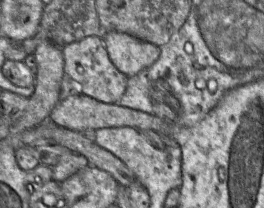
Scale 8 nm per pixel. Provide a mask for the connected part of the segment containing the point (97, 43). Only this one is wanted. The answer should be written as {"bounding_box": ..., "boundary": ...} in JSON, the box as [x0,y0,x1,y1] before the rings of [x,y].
{"bounding_box":[62,36,128,104],"boundary":[[[88,36],[62,48],[64,73],[78,86],[80,93],[107,104],[117,104],[123,96],[128,78],[109,59],[101,36]]]}

